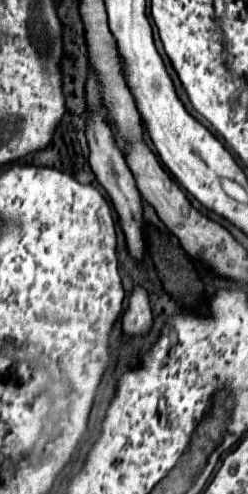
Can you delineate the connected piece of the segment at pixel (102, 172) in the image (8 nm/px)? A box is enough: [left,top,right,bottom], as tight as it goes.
[87,110,145,258]

